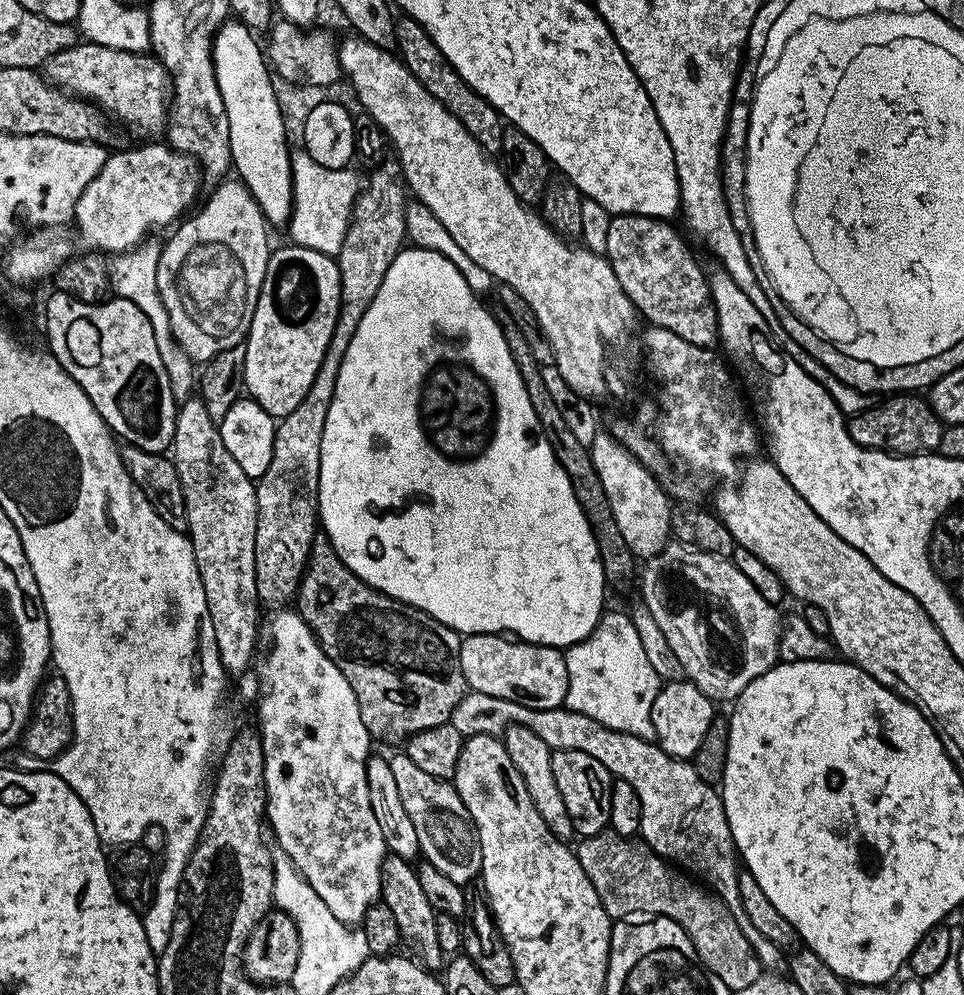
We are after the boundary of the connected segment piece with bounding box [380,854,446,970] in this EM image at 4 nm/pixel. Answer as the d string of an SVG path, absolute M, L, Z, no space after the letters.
M391 854L385 855L382 862L382 882L380 883L380 900L390 906L395 921L398 922L400 939L412 943L415 959L429 970L440 970L445 967L446 953L439 948L435 918L437 912L430 906L422 882L418 882L415 867L409 861Z

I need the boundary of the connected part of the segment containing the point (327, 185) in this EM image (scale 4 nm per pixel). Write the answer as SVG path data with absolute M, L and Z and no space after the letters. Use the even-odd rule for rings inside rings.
M303 150L292 152L292 216L286 225L287 239L291 243L310 250L318 250L327 256L336 257L339 254L342 250L342 242L346 238L348 224L352 221L352 207L362 187L361 177L359 180L352 171L351 167L318 166L318 162L314 162L314 158L310 158L308 152Z

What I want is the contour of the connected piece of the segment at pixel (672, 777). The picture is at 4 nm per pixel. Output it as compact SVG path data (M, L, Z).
M471 690L465 692L458 706L454 706L450 723L454 730L458 730L466 738L478 734L503 737L509 724L521 724L526 726L526 730L534 730L534 734L538 734L538 738L542 738L548 748L557 752L582 750L582 754L598 758L598 762L602 762L602 766L606 766L608 773L615 779L630 782L630 786L634 786L638 793L638 802L642 802L639 839L663 860L682 866L685 873L691 874L715 892L730 910L730 914L734 914L742 934L746 934L761 965L768 970L775 969L772 967L779 962L782 949L754 930L753 923L742 908L739 897L742 868L738 863L736 844L730 834L721 793L713 785L698 778L692 763L666 754L666 750L662 750L653 741L610 730L602 726L602 722L594 722L594 718L586 718L586 714L572 712L563 706L550 710L534 710L506 698L494 698L494 694Z

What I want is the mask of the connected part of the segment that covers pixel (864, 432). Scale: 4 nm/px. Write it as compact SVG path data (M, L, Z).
M892 394L880 404L880 408L869 406L864 412L857 412L847 421L846 427L850 438L863 448L878 450L879 452L889 452L892 456L922 456L932 454L937 451L942 442L942 434L945 425L936 416L936 411L927 399L920 394Z

